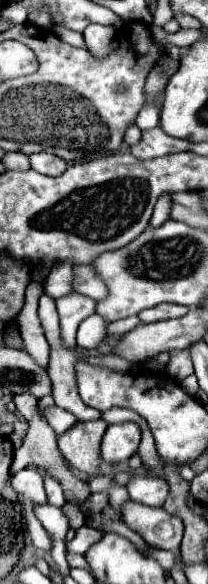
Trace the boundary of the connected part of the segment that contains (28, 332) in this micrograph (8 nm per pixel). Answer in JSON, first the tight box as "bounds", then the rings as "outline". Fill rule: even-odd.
{"bounds":[17,280,49,370],"outline":[[[31,280],[25,291],[25,303],[23,310],[17,316],[17,326],[25,344],[25,350],[31,354],[33,360],[41,364],[43,370],[47,370],[49,362],[49,342],[45,340],[43,326],[39,322],[38,301],[44,292],[42,283]]]}

